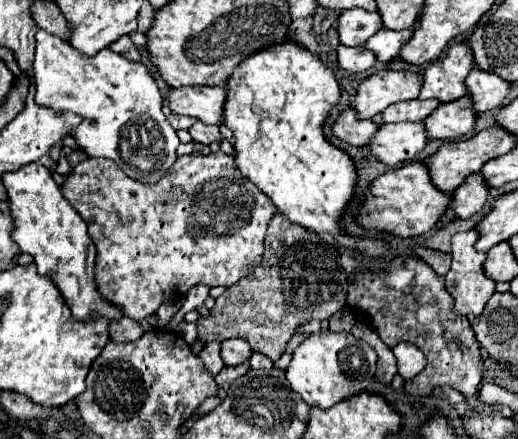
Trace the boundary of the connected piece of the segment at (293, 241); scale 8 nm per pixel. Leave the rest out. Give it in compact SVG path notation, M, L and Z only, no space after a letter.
M274 215L274 219L268 225L266 241L264 241L264 255L260 261L260 267L246 275L244 279L230 285L218 299L216 305L210 309L208 317L200 317L196 321L198 327L198 339L202 343L212 341L224 341L232 337L240 337L250 343L252 351L266 355L272 361L278 361L282 353L286 351L288 341L296 333L296 329L312 319L330 319L334 313L338 313L346 303L346 291L348 291L348 275L342 269L340 263L340 251L338 243L334 239L320 237L296 223L290 223L284 215Z

